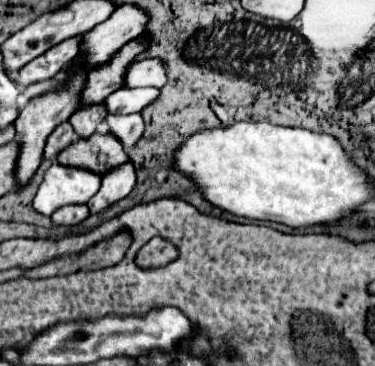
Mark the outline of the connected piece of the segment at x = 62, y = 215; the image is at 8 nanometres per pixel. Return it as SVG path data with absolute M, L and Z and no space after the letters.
M64 205L52 213L52 221L54 225L76 225L88 215L88 205Z

